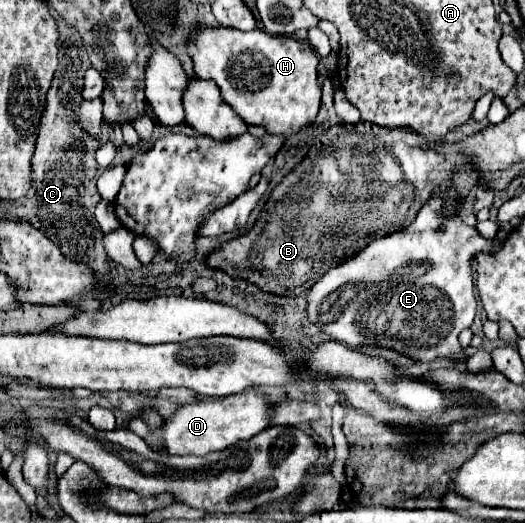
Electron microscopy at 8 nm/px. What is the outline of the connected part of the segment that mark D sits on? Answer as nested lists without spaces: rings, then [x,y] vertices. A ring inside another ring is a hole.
[[[251,386],[245,392],[231,394],[225,398],[201,398],[197,402],[187,402],[183,406],[177,406],[175,412],[169,418],[161,418],[161,424],[157,428],[151,428],[143,416],[135,416],[129,422],[129,428],[141,436],[151,450],[165,450],[171,456],[205,456],[209,452],[225,450],[241,440],[253,438],[261,430],[271,426],[271,420],[275,416],[275,402],[269,398],[269,394],[263,388]]]

